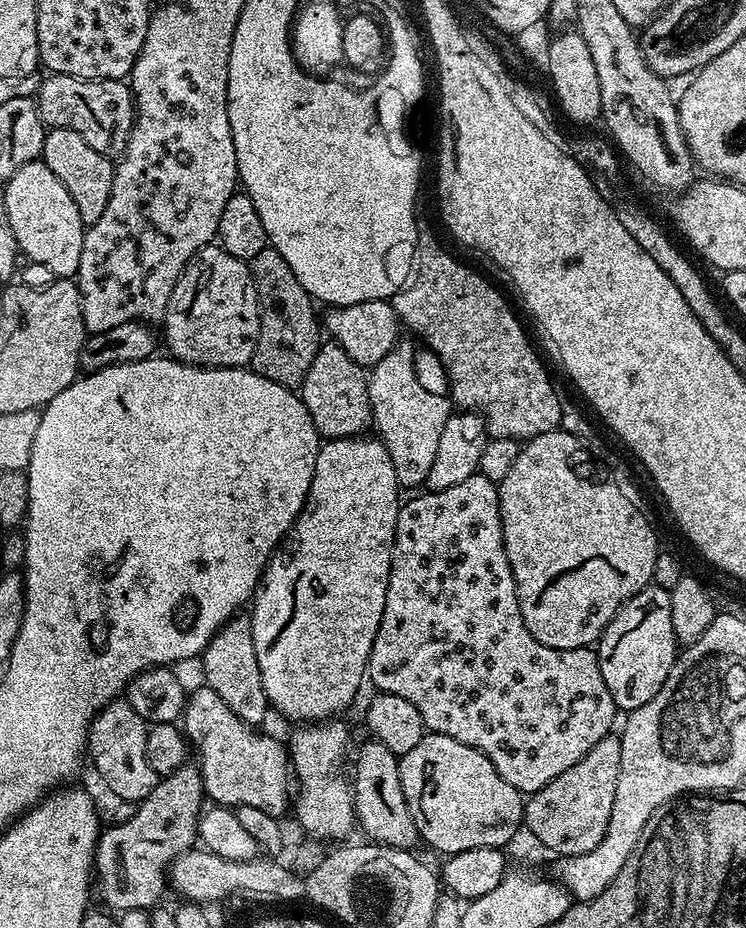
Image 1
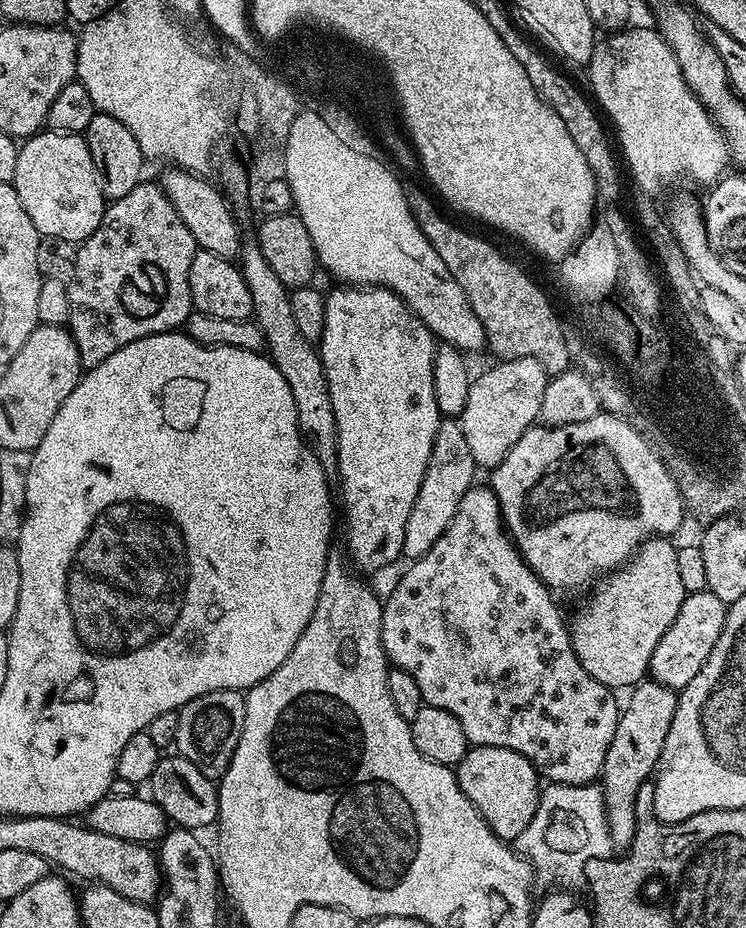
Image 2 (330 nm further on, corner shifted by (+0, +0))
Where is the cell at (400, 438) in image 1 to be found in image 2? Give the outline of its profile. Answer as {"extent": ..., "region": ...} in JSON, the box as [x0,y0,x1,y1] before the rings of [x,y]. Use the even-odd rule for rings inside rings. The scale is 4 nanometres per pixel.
{"extent":[403,418,478,561],"region":[[[452,418],[441,419],[438,434],[434,434],[434,450],[430,450],[430,462],[426,466],[426,474],[422,478],[422,486],[418,486],[418,498],[414,498],[414,510],[410,510],[410,518],[406,518],[406,538],[403,555],[409,561],[417,560],[450,526],[450,518],[458,511],[458,502],[462,502],[462,494],[474,487],[472,480],[478,475],[474,457],[470,454],[470,446],[462,434],[459,423]]]}

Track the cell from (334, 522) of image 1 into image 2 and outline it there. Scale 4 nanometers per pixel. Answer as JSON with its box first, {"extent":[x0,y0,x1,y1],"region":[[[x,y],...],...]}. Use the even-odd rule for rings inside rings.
{"extent":[318,286,442,574],"region":[[[336,286],[332,293],[327,293],[326,326],[322,338],[318,341],[318,351],[320,361],[324,363],[326,370],[330,402],[334,402],[334,422],[338,426],[338,485],[340,484],[340,492],[344,495],[344,540],[348,543],[346,552],[351,563],[364,574],[390,567],[396,559],[401,559],[404,550],[406,518],[410,518],[410,510],[414,510],[414,498],[418,498],[418,486],[422,486],[422,478],[430,462],[430,450],[434,450],[434,434],[438,434],[438,426],[442,419],[438,402],[434,398],[434,358],[437,347],[437,341],[430,329],[404,305],[402,297],[388,288]]]}

